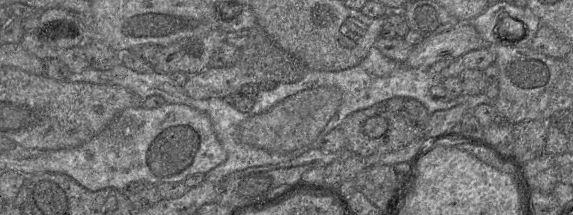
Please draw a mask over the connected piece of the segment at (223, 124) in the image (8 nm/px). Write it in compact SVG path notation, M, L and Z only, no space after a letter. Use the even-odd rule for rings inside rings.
M375 46L356 66L340 71L309 71L301 80L293 83L279 83L273 90L260 90L253 107L247 112L237 110L229 98L193 99L168 74L155 71L139 73L120 63L109 70L97 70L89 67L81 73L71 74L72 82L88 82L104 85L118 85L134 93L140 104L147 97L158 95L169 104L184 104L205 113L211 120L213 129L227 153L226 160L205 175L205 180L220 183L228 175L250 167L289 162L307 151L320 148L324 136L339 128L343 120L353 112L369 108L391 98L412 98L419 101L429 112L447 110L455 106L465 106L472 110L482 103L492 103L483 93L479 95L461 94L455 99L435 100L430 94L430 79L427 69L414 69L385 57Z

